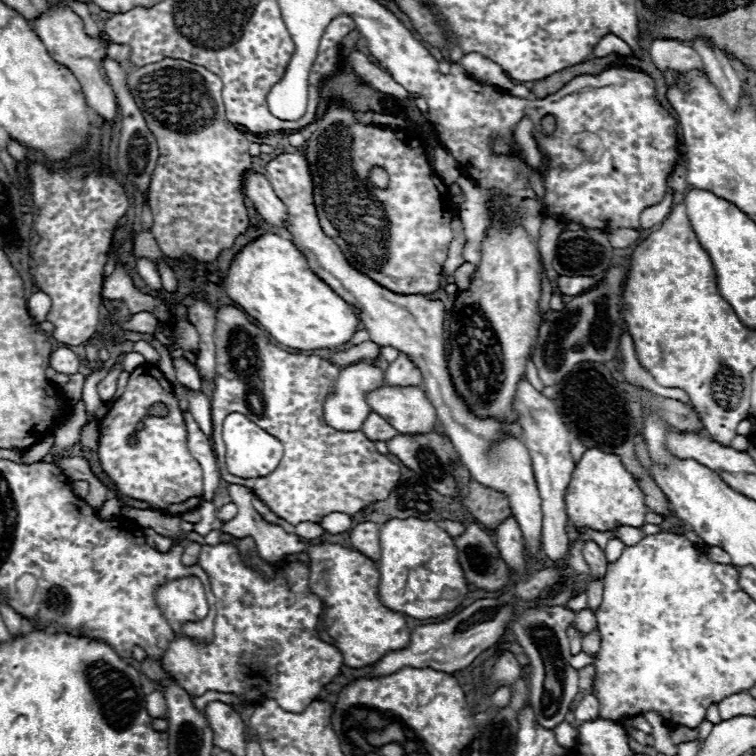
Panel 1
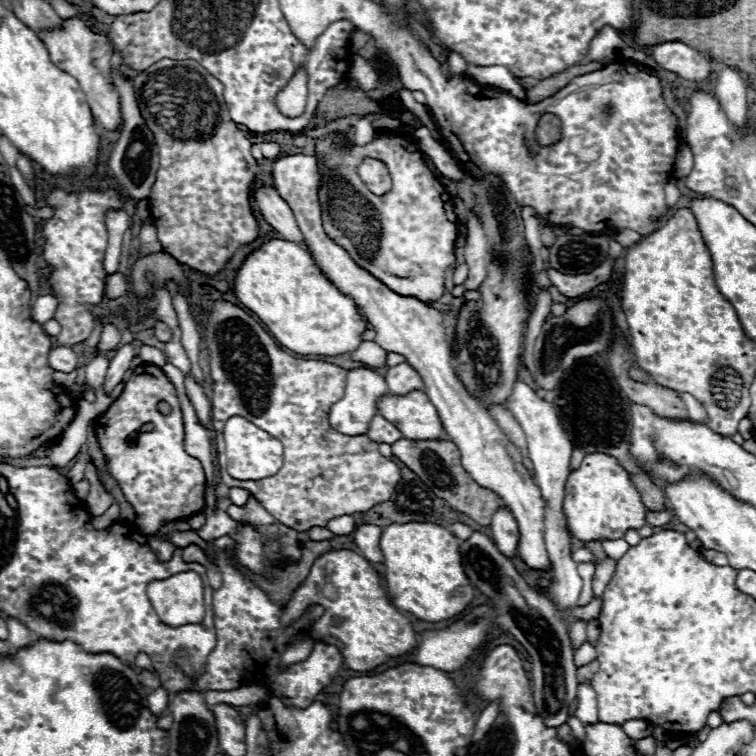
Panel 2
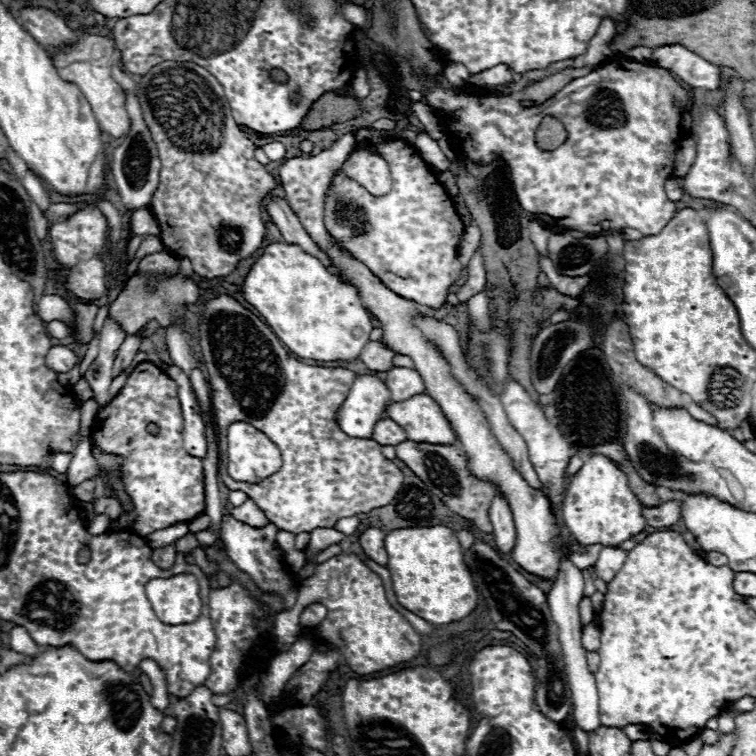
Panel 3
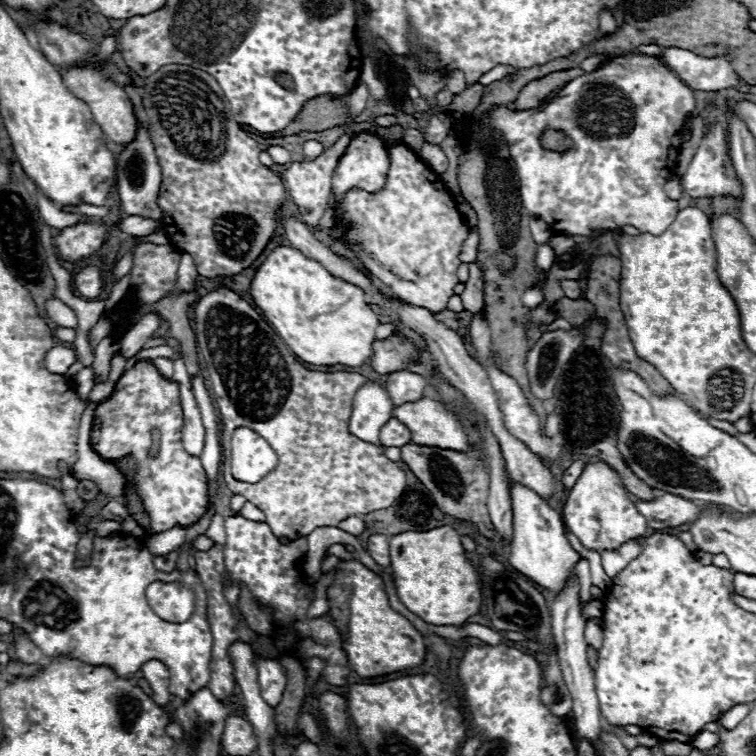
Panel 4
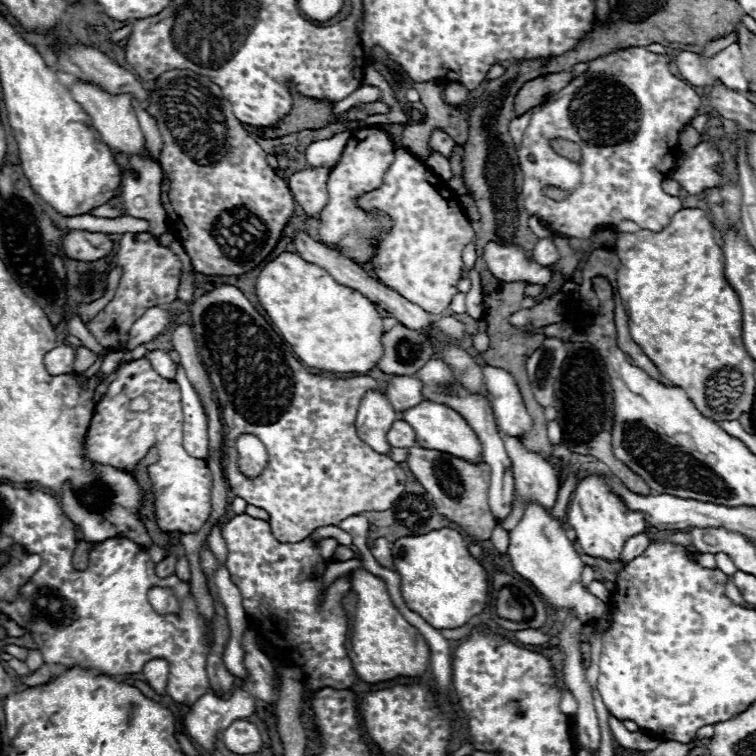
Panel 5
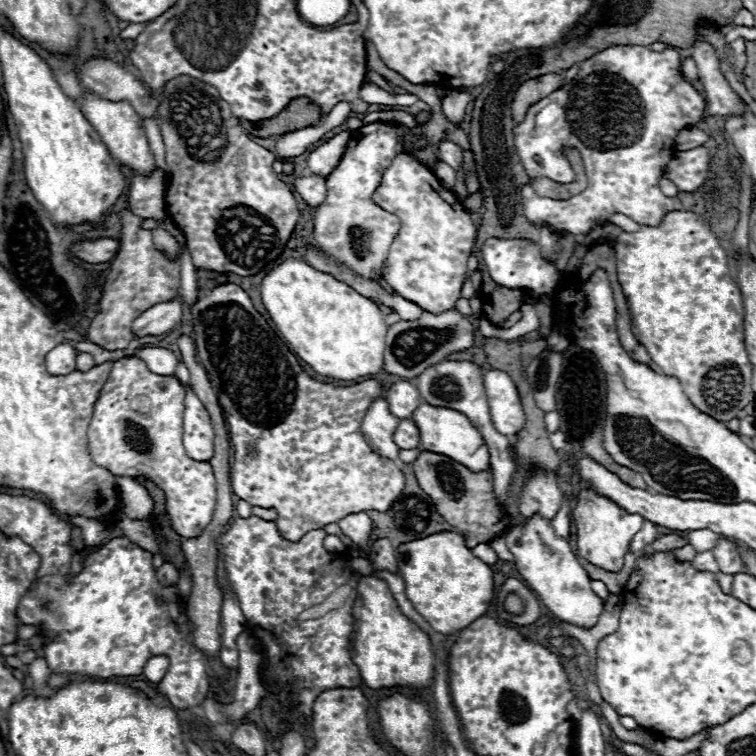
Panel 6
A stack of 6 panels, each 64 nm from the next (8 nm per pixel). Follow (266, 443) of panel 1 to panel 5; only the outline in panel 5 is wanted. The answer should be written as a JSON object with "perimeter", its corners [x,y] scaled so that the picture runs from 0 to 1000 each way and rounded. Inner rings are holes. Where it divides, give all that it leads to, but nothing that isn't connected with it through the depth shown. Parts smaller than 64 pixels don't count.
{"perimeter":[[[317,574],[312,579],[312,598],[315,598],[315,622],[328,632],[344,630],[347,622],[354,616],[354,595],[333,574]]]}

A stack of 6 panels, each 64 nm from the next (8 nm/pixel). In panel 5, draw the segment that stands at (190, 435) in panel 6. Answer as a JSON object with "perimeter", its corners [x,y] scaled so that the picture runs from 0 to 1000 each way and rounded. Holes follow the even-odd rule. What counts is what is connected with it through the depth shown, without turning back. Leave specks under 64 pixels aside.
{"perimeter":[[[233,484],[230,505],[241,519],[241,540],[243,540],[243,593],[257,606],[270,606],[275,598],[275,553],[265,534],[262,519],[246,500],[243,484]]]}

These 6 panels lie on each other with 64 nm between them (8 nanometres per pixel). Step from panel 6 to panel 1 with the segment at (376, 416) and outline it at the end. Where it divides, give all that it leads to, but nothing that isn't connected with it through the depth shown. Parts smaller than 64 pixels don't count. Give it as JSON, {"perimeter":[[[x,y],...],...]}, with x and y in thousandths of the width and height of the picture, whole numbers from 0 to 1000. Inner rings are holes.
{"perimeter":[[[468,479],[458,487],[450,487],[450,495],[442,505],[442,516],[439,521],[431,524],[429,529],[429,556],[452,571],[474,571],[479,566],[479,558],[484,556],[489,537],[481,529],[481,521],[487,516],[500,513],[508,505],[508,492],[503,484],[497,481],[487,481],[487,479]]]}

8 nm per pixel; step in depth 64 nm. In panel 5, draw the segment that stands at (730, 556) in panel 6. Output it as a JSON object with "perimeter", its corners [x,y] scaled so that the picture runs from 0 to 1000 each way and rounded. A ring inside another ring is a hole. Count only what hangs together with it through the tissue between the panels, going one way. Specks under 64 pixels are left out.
{"perimeter":[[[950,730],[950,733],[947,733],[947,751],[955,754],[955,757],[960,757],[960,759],[971,759],[971,757],[976,754],[976,751],[971,749],[968,738],[966,738],[963,733],[958,733],[958,730]]]}

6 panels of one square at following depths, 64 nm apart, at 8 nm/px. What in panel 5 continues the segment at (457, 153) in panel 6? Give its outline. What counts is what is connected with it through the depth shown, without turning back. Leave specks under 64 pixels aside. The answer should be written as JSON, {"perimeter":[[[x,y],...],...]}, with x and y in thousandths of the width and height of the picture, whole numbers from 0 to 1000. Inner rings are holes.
{"perimeter":[[[571,172],[569,196],[577,201],[585,201],[590,209],[595,209],[595,201],[601,196],[601,185],[587,172]]]}

